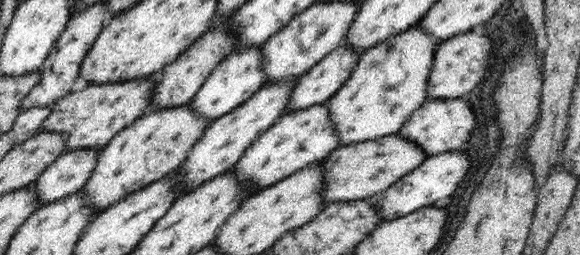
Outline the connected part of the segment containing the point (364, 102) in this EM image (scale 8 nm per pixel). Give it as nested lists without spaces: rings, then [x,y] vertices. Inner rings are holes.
[[[418,23],[365,49],[354,73],[328,100],[342,145],[398,134],[408,117],[430,98],[429,79],[434,67],[434,53],[439,44]]]

